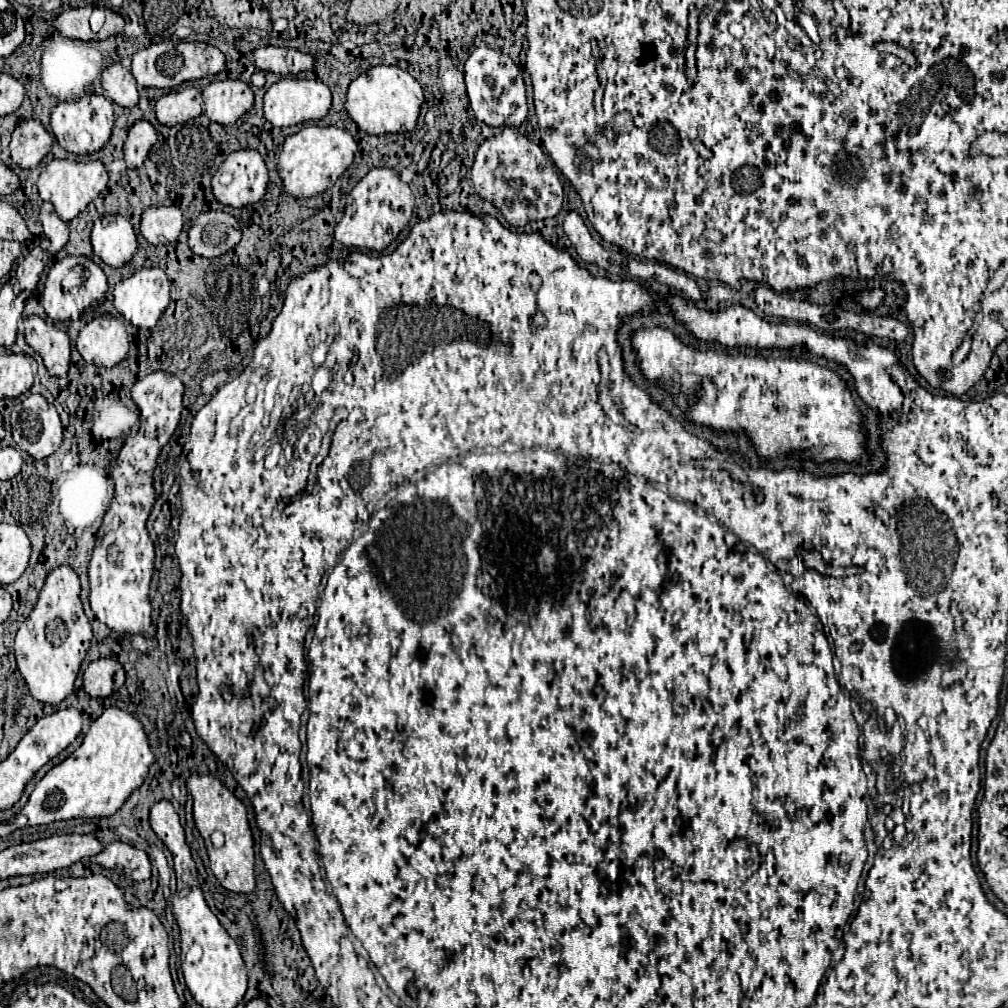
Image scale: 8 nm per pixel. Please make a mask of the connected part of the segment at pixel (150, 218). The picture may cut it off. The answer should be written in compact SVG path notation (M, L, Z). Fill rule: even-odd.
M178 206L148 208L142 214L140 234L154 246L174 242L184 228L184 216Z

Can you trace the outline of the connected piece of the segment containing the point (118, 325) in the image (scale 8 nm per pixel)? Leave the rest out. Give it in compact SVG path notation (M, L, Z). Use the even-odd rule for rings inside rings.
M94 318L88 322L78 340L76 348L80 356L96 366L114 366L122 362L128 354L128 336L124 330L124 322L118 318L110 318L110 326L102 328L100 320Z

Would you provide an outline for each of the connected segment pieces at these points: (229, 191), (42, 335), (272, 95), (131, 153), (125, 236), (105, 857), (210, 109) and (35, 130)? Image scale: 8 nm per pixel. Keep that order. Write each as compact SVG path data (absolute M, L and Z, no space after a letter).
M256 150L232 152L212 178L218 202L242 208L258 202L268 188L268 168Z
M30 316L24 320L26 342L42 356L44 366L50 376L66 378L70 366L70 340L64 330L54 328L54 324Z
M282 78L280 82L272 84L264 94L264 116L270 124L278 128L294 126L306 120L320 120L328 114L332 104L332 94L326 84L320 80L294 80L294 78Z
M140 120L128 130L128 138L124 142L124 160L128 168L140 168L148 158L150 148L156 144L156 130L150 122Z
M120 214L98 218L92 228L92 248L104 264L122 268L134 258L138 250L136 232L132 224Z
M112 842L112 844L104 846L104 850L94 858L102 868L124 874L126 878L132 878L132 880L148 880L150 878L152 866L150 866L148 854L130 844Z
M216 80L204 90L206 116L218 124L234 124L242 114L254 106L254 94L248 84L240 80Z
M24 120L12 134L12 162L20 168L36 168L52 148L52 136L38 120Z

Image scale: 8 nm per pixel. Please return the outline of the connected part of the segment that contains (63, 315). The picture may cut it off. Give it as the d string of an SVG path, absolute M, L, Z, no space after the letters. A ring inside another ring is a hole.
M66 256L50 268L42 292L42 302L46 314L52 320L78 320L86 308L104 304L106 292L108 292L108 280L98 264L94 264L86 256Z

